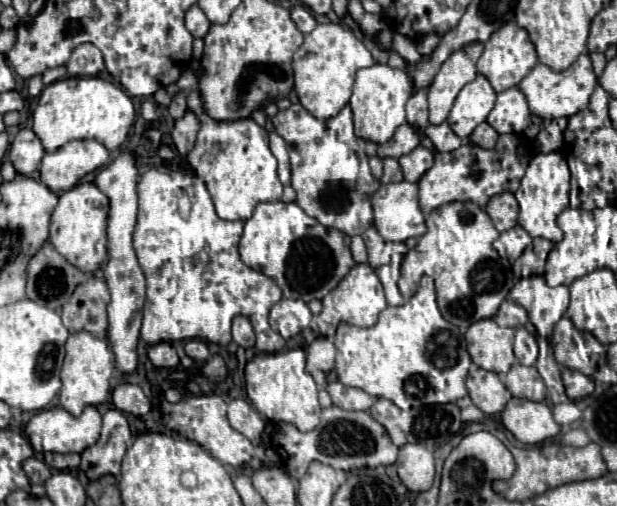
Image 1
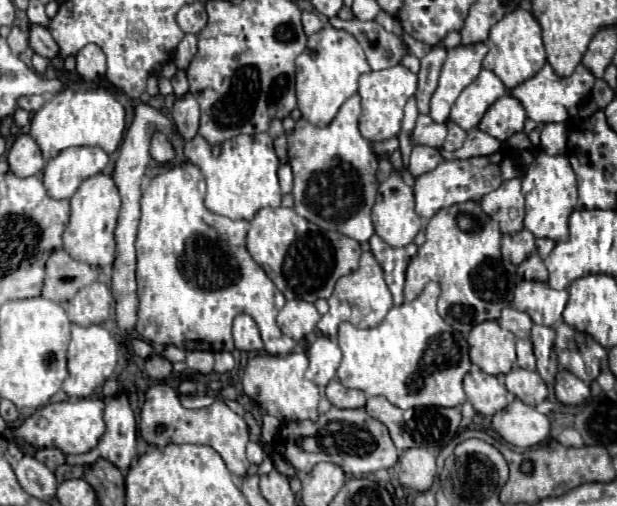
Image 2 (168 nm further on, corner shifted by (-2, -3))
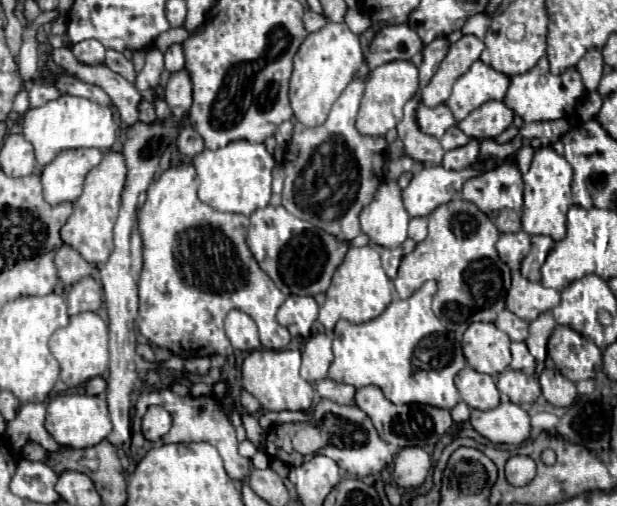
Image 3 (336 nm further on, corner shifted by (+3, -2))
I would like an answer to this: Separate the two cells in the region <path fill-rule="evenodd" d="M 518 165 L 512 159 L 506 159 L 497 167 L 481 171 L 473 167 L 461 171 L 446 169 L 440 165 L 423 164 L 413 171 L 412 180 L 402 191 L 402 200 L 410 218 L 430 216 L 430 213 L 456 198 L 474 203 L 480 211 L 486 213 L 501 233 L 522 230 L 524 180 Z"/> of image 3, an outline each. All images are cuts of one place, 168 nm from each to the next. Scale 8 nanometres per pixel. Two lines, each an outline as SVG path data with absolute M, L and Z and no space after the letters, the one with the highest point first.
M508 158L497 167L482 171L477 178L470 178L469 182L465 182L465 186L462 186L461 198L474 203L480 211L486 213L501 233L518 232L522 230L521 218L525 186L523 175L520 172L518 165Z
M423 164L413 171L412 180L402 191L402 200L410 218L430 216L430 213L456 198L461 198L462 186L470 178L481 175L480 169L463 168L461 171L440 165Z

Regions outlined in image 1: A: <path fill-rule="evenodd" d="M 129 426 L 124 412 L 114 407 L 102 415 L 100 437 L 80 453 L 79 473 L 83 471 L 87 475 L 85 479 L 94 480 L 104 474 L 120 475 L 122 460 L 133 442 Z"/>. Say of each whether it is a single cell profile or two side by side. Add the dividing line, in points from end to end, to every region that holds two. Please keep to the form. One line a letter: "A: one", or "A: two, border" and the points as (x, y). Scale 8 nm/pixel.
A: one

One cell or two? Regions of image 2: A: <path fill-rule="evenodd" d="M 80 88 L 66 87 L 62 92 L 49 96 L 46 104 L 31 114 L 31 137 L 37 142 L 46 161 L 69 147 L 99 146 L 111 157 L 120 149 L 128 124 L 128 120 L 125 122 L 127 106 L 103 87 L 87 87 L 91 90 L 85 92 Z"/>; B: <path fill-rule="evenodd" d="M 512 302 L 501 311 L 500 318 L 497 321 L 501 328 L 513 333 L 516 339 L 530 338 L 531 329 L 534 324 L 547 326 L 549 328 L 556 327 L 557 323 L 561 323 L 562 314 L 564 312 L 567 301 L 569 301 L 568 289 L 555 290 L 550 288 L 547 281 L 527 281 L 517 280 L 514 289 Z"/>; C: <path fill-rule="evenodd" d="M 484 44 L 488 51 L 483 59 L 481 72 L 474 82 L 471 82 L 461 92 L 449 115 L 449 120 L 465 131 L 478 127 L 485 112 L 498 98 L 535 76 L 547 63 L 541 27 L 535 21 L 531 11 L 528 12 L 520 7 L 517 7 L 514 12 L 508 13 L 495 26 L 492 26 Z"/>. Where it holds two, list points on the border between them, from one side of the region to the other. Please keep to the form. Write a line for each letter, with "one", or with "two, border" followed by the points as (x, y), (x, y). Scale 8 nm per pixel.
A: one
B: two, border (510, 305), (524, 311), (534, 323)
C: two, border (482, 69), (489, 69), (508, 91)

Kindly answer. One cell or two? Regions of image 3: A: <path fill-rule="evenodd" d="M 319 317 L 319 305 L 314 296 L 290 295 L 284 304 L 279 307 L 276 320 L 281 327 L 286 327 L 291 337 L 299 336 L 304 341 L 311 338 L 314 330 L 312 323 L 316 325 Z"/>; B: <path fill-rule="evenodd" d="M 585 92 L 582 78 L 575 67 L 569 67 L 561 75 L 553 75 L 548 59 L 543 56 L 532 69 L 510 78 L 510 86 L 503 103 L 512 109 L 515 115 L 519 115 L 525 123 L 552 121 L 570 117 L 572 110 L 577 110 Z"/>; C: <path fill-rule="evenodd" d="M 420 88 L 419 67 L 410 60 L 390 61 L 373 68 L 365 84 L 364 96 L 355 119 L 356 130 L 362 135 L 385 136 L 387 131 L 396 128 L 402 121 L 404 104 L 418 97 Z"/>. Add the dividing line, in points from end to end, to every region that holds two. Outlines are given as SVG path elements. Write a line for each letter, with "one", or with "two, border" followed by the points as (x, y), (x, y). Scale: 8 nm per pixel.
A: one
B: one
C: one

